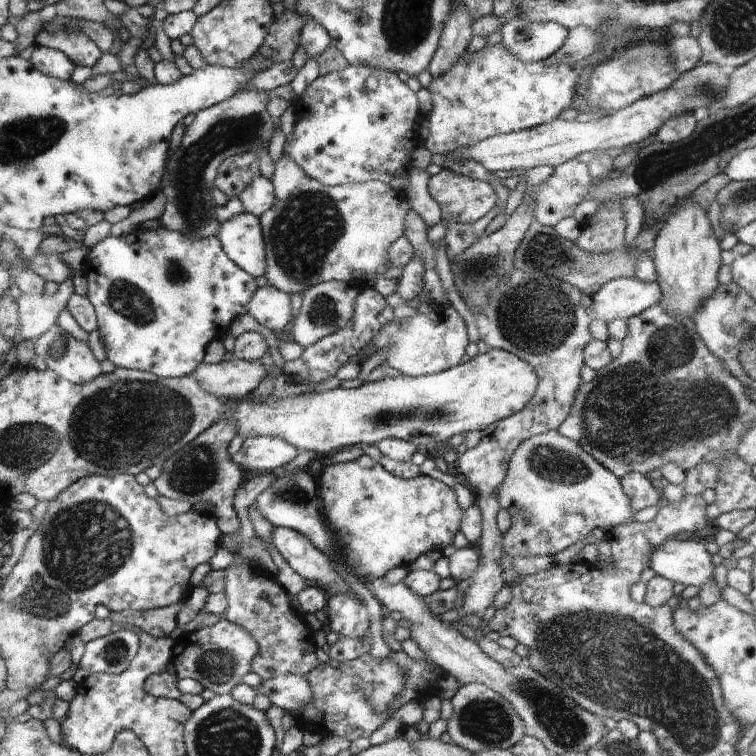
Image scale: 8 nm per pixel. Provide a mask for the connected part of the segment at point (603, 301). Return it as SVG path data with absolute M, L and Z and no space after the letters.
M636 276L620 277L603 284L601 288L591 296L593 301L589 313L592 318L602 319L605 323L609 323L614 319L627 321L633 316L644 312L644 310L654 303L659 303L660 298L661 290L657 282L646 284Z

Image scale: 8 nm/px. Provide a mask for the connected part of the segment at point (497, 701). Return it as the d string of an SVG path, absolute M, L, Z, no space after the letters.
M482 683L461 685L451 702L453 712L447 721L447 732L452 743L472 755L487 748L509 749L525 735L523 720L516 714L512 705L502 695Z

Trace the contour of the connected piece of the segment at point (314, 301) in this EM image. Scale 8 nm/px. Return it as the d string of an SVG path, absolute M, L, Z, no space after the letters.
M324 281L308 287L302 294L302 305L297 316L292 318L294 341L304 348L310 347L321 338L343 329L352 320L357 293L348 283Z

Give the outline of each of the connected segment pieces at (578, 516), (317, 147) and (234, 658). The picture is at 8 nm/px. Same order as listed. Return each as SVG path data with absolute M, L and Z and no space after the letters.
M557 429L523 440L510 457L507 473L495 494L501 508L508 510L511 526L503 534L503 552L509 558L531 554L549 555L582 540L598 527L610 532L618 524L636 520L636 511L626 496L619 479L590 456L575 440L562 436Z
M348 65L342 70L320 75L316 78L308 88L301 94L302 108L304 112L298 114L298 120L295 122L293 132L288 137L286 144L286 154L310 177L318 180L323 185L343 185L346 183L367 183L368 181L382 181L386 184L397 175L397 172L409 168L411 160L412 132L413 127L422 118L418 108L416 93L406 85L405 82L398 79L395 72L375 69L368 65Z
M224 616L214 626L204 627L196 632L186 632L174 642L170 662L176 678L193 678L214 695L230 694L251 671L252 661L259 654L259 644L255 636L243 626L231 623Z

